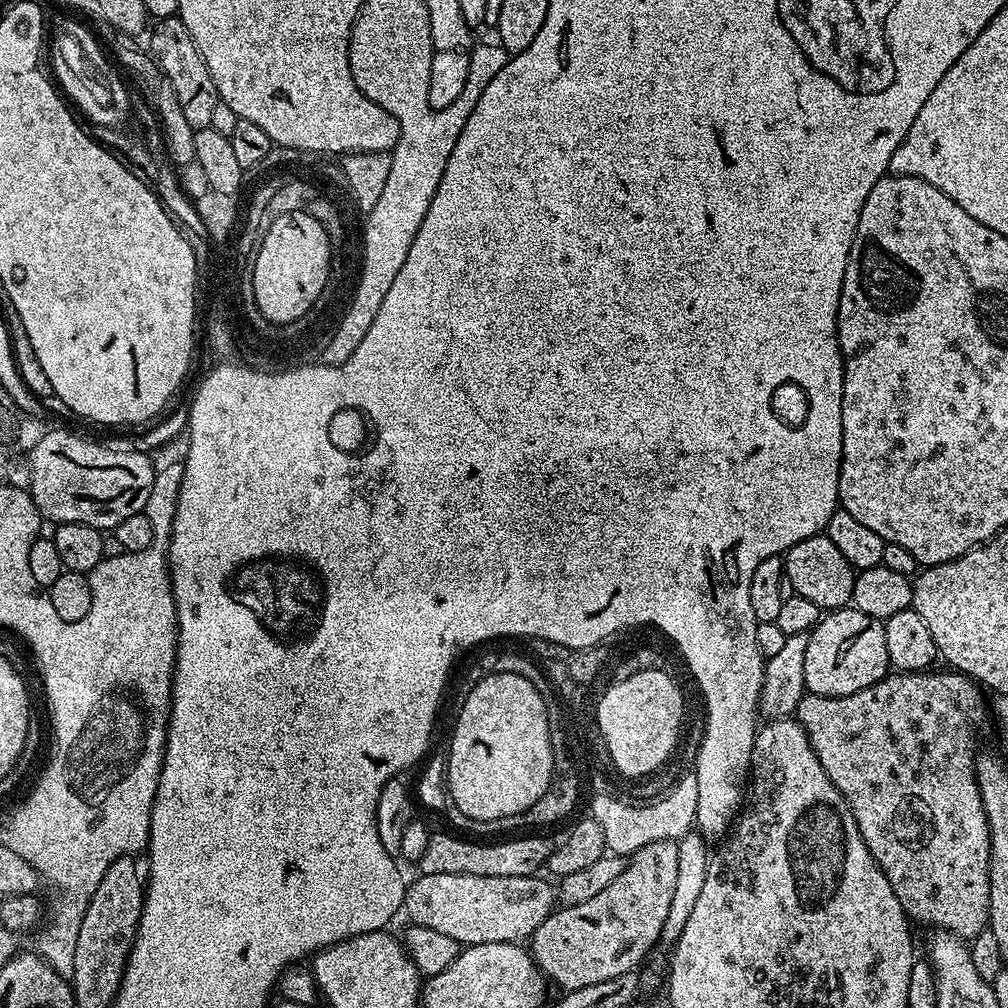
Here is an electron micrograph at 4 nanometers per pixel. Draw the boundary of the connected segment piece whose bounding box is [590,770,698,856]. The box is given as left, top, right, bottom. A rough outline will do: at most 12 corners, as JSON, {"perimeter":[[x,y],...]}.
{"perimeter":[[688,770],[649,808],[598,798],[590,819],[605,849],[631,856],[679,841],[696,822],[698,778]]}

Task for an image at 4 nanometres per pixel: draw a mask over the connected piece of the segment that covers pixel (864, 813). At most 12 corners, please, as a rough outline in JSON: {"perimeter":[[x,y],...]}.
{"perimeter":[[981,685],[794,713],[909,921],[988,927]]}

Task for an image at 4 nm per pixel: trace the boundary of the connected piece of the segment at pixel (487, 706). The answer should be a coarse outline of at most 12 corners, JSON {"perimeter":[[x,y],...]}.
{"perimeter":[[513,672],[477,679],[456,716],[457,813],[522,814],[551,784],[546,705]]}

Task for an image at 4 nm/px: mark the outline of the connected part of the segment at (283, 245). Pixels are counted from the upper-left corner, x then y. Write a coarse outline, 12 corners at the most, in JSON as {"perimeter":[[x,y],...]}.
{"perimeter":[[306,210],[261,242],[254,300],[269,323],[315,306],[333,257]]}

